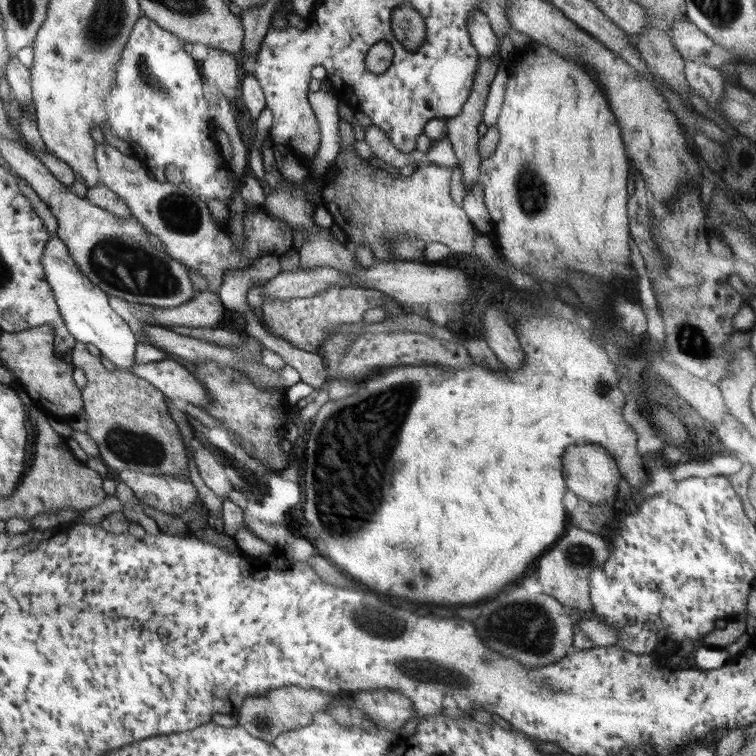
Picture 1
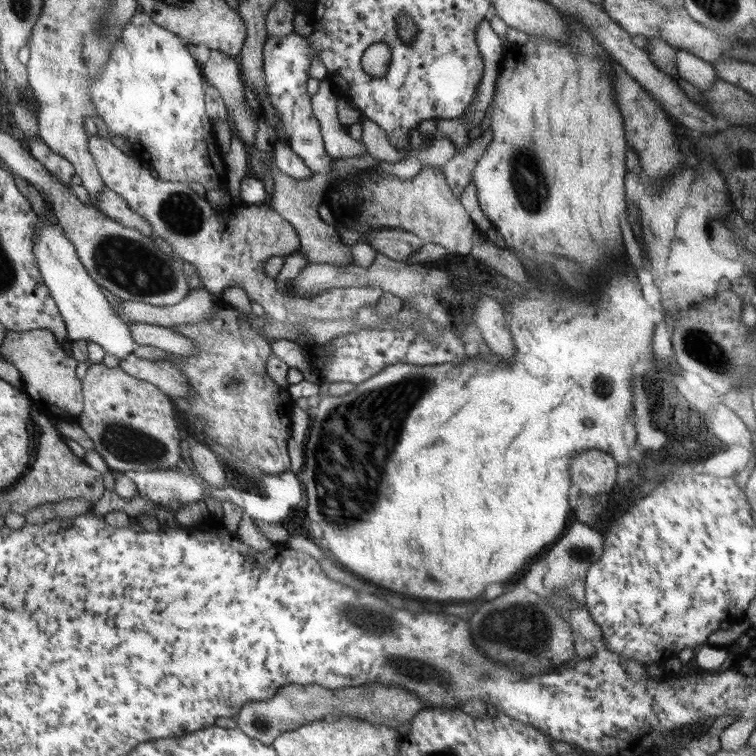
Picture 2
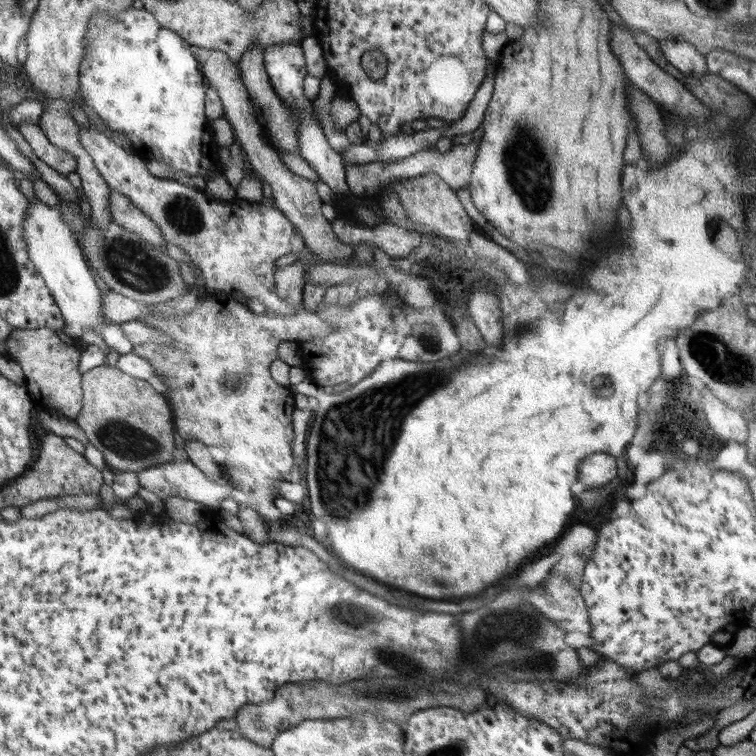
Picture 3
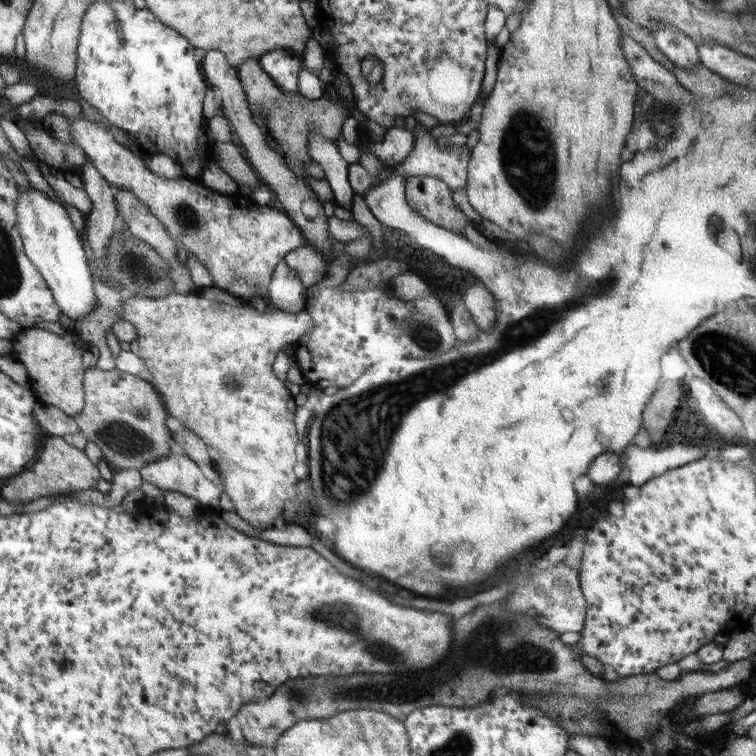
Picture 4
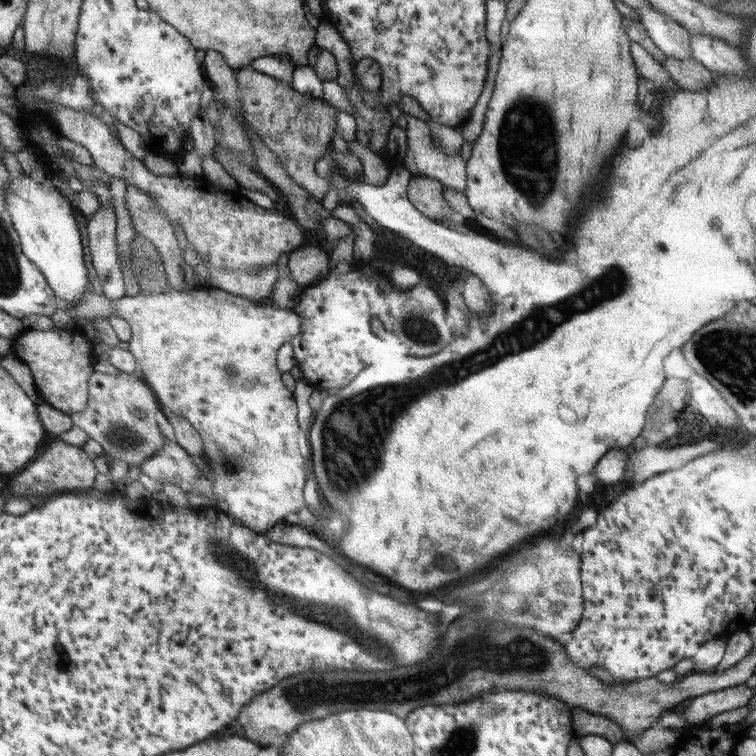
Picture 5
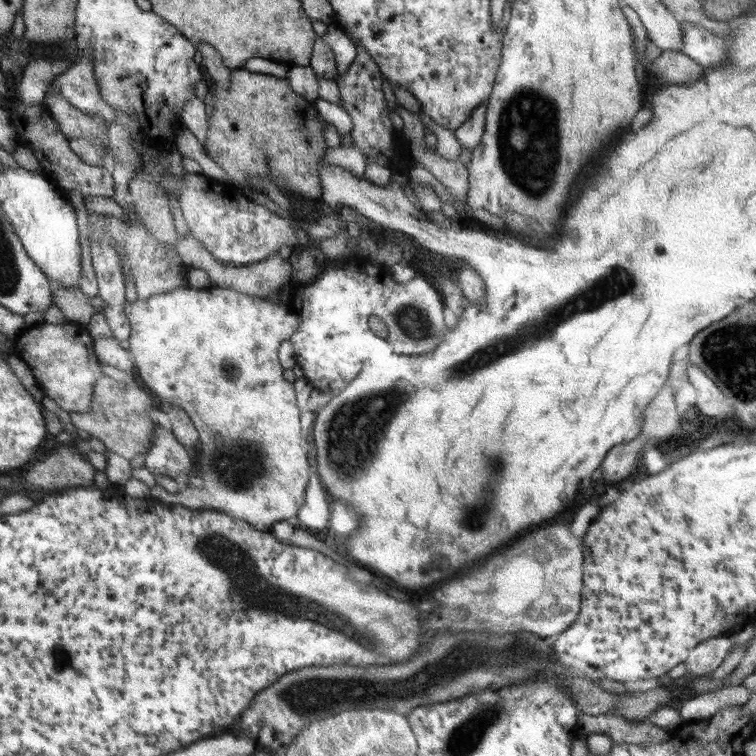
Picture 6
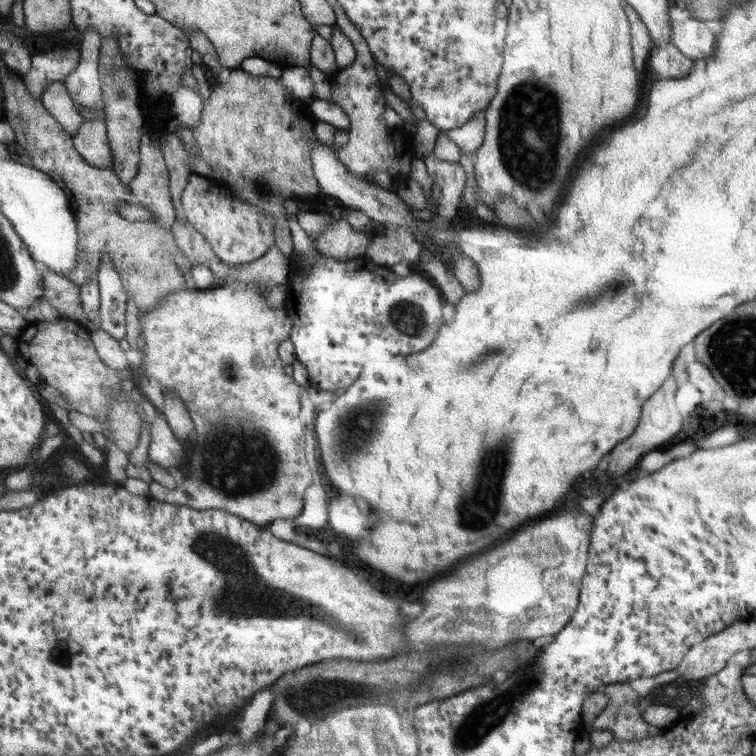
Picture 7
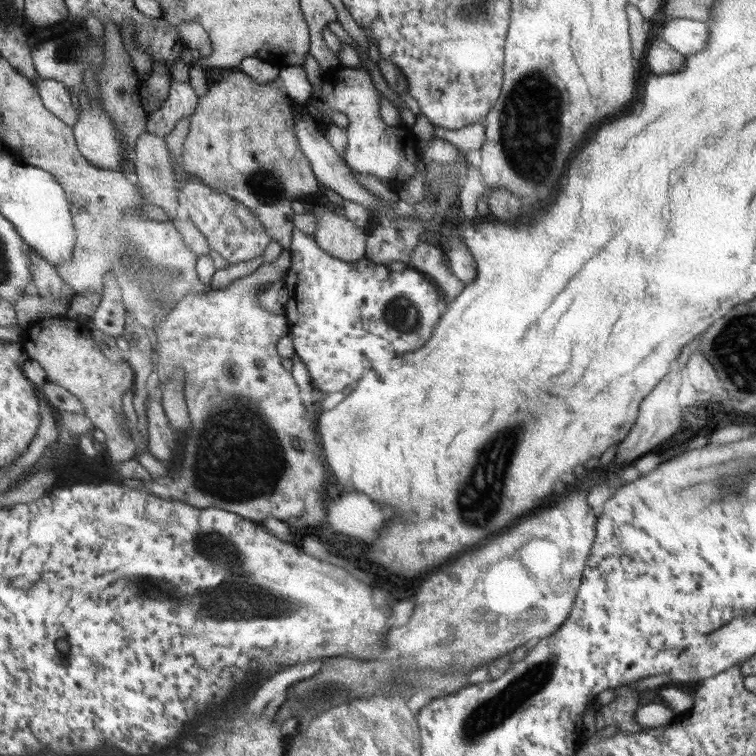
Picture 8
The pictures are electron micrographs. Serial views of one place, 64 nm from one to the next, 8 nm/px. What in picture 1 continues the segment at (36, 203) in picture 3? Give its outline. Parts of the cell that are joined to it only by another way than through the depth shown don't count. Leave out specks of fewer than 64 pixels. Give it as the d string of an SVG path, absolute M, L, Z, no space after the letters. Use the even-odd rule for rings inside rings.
M53 232L47 238L47 244L43 248L43 256L41 256L41 264L43 264L43 272L45 272L45 280L51 286L51 292L55 296L55 304L59 306L59 316L63 316L63 324L67 326L67 332L71 332L71 336L75 336L75 340L79 344L93 344L95 348L99 348L101 356L109 358L115 364L115 370L127 370L133 362L133 354L135 354L135 336L133 332L127 328L127 324L109 308L107 304L107 292L103 292L101 288L97 288L77 266L77 262L73 260L69 246Z

